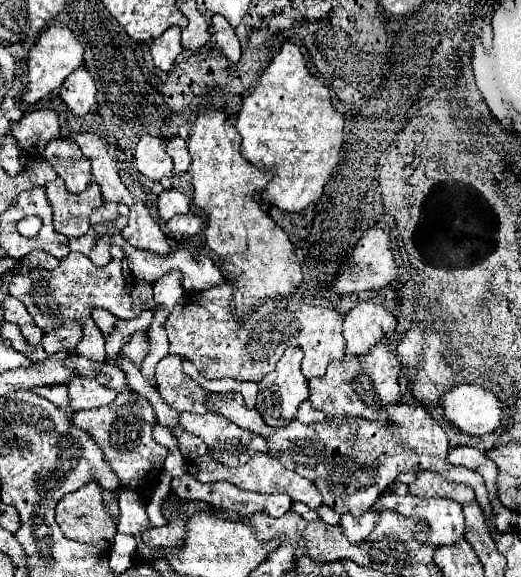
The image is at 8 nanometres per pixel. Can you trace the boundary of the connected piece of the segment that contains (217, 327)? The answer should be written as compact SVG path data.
M225 281L225 283L211 287L211 289L205 289L205 291L185 293L177 301L175 309L169 313L169 317L163 325L169 335L169 353L177 353L177 355L189 359L191 363L195 363L197 371L205 379L229 377L235 381L255 381L255 383L261 381L263 375L275 371L275 365L287 347L301 347L303 349L305 357L303 357L301 369L307 379L323 377L329 361L345 357L345 341L341 335L343 317L337 311L325 309L325 307L313 307L313 305L305 305L305 303L289 303L289 299L269 299L263 305L265 307L261 307L261 313L265 313L265 317L269 315L269 327L267 327L267 323L261 323L259 329L249 331L249 329L243 329L237 321L235 303L233 303L233 283Z

